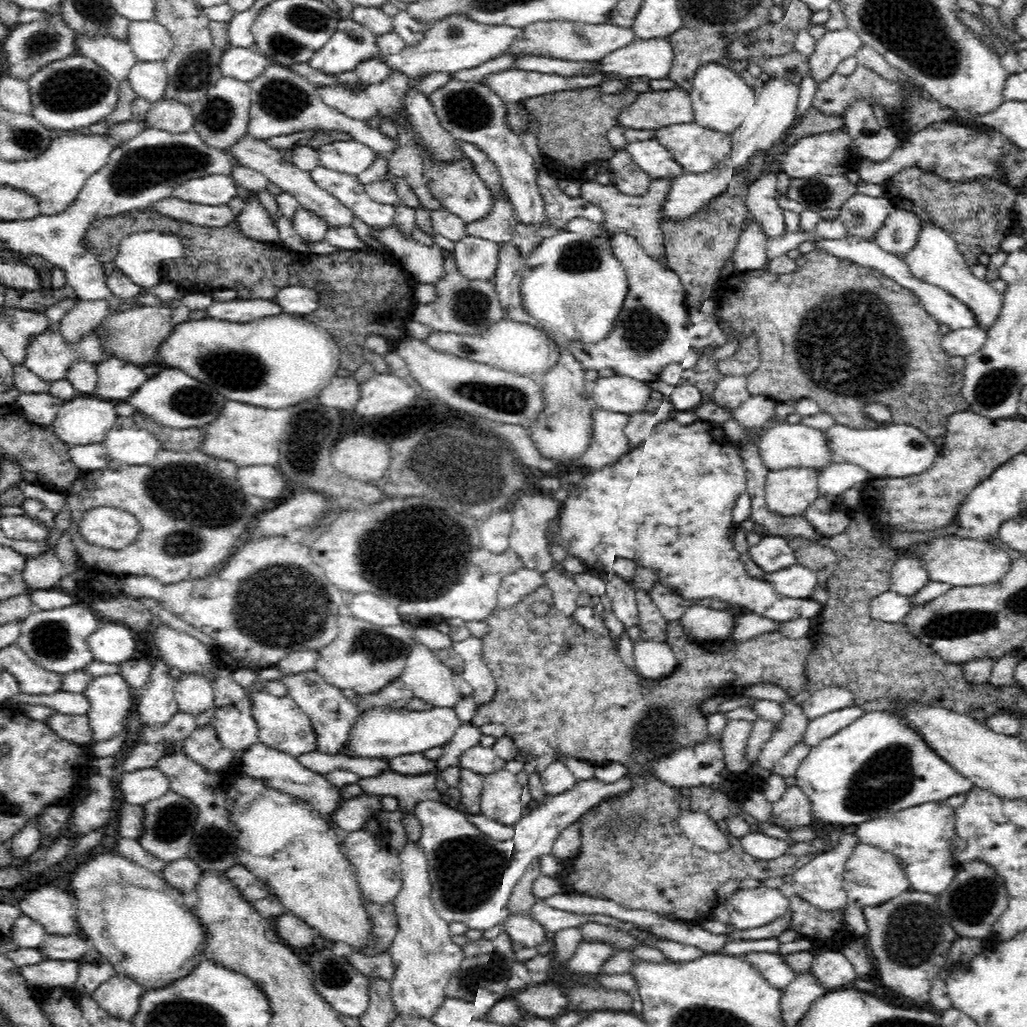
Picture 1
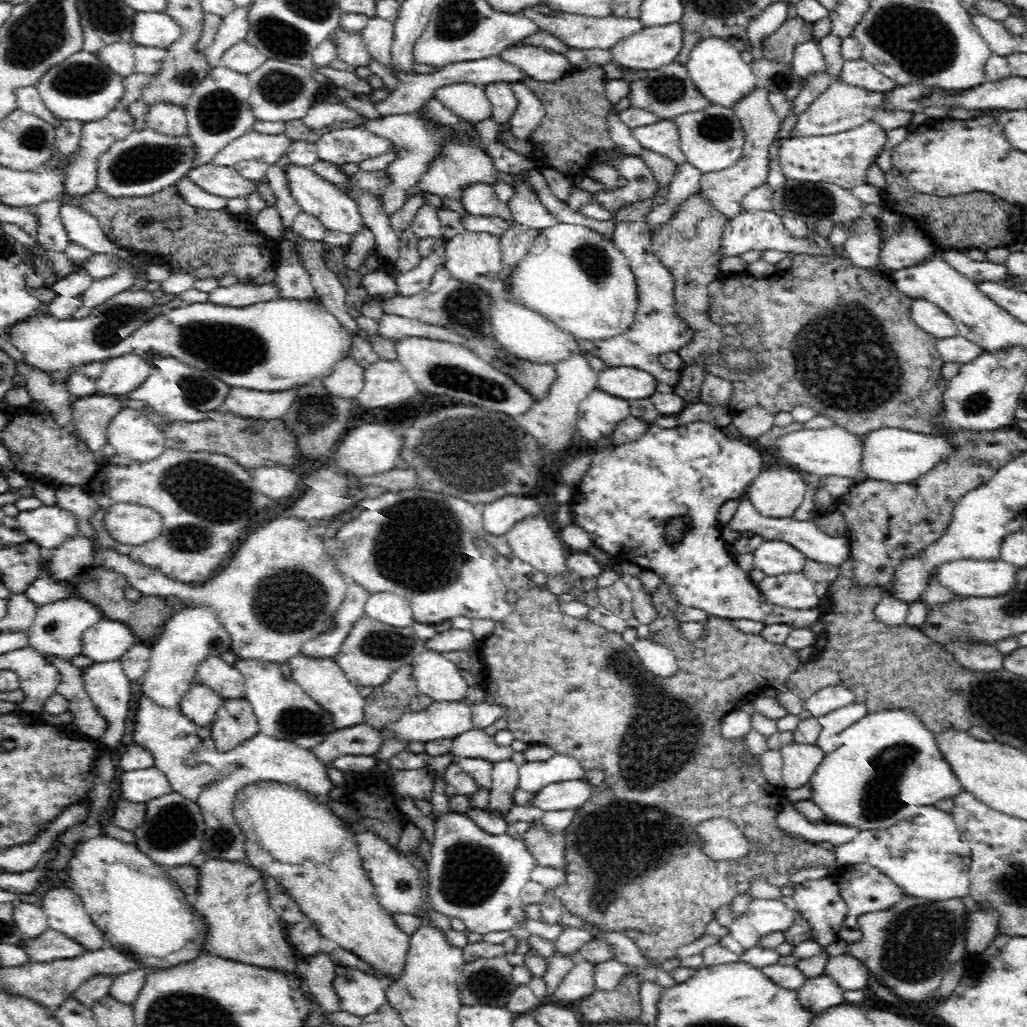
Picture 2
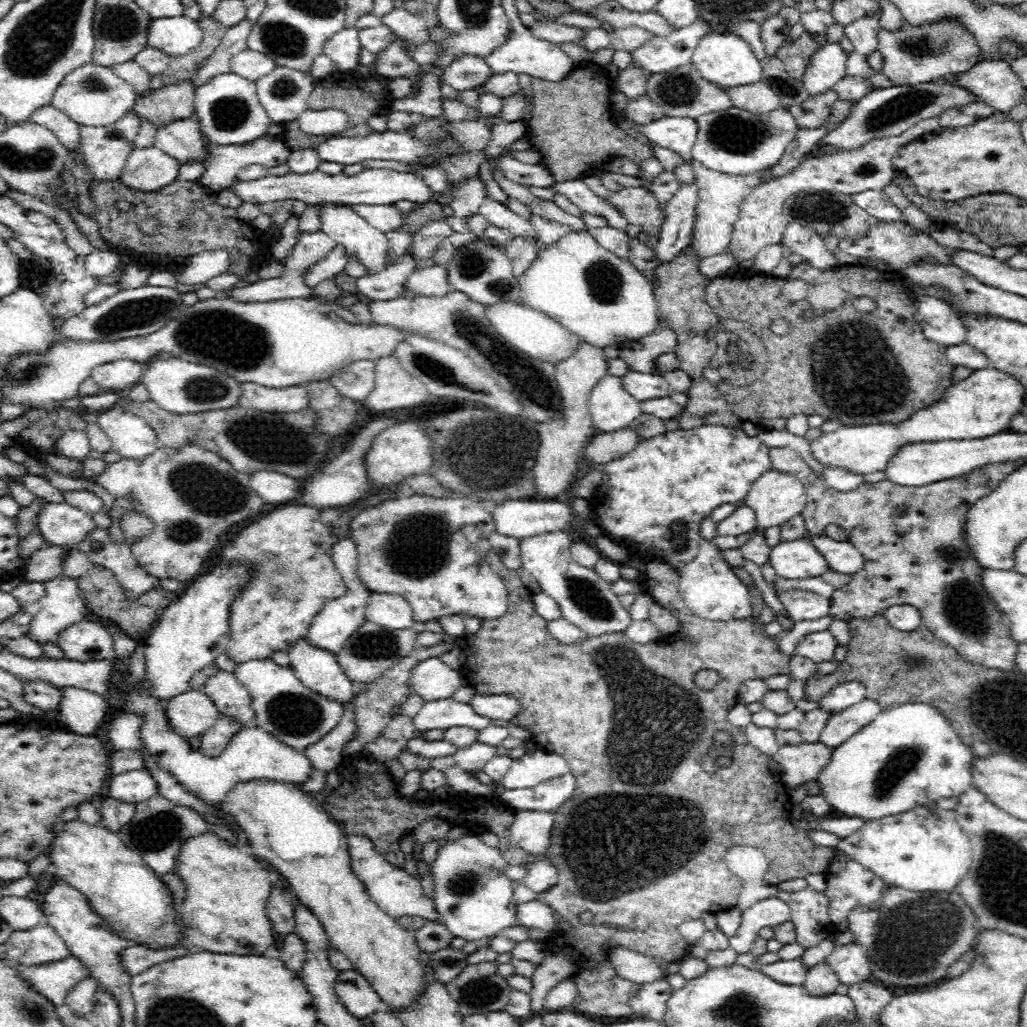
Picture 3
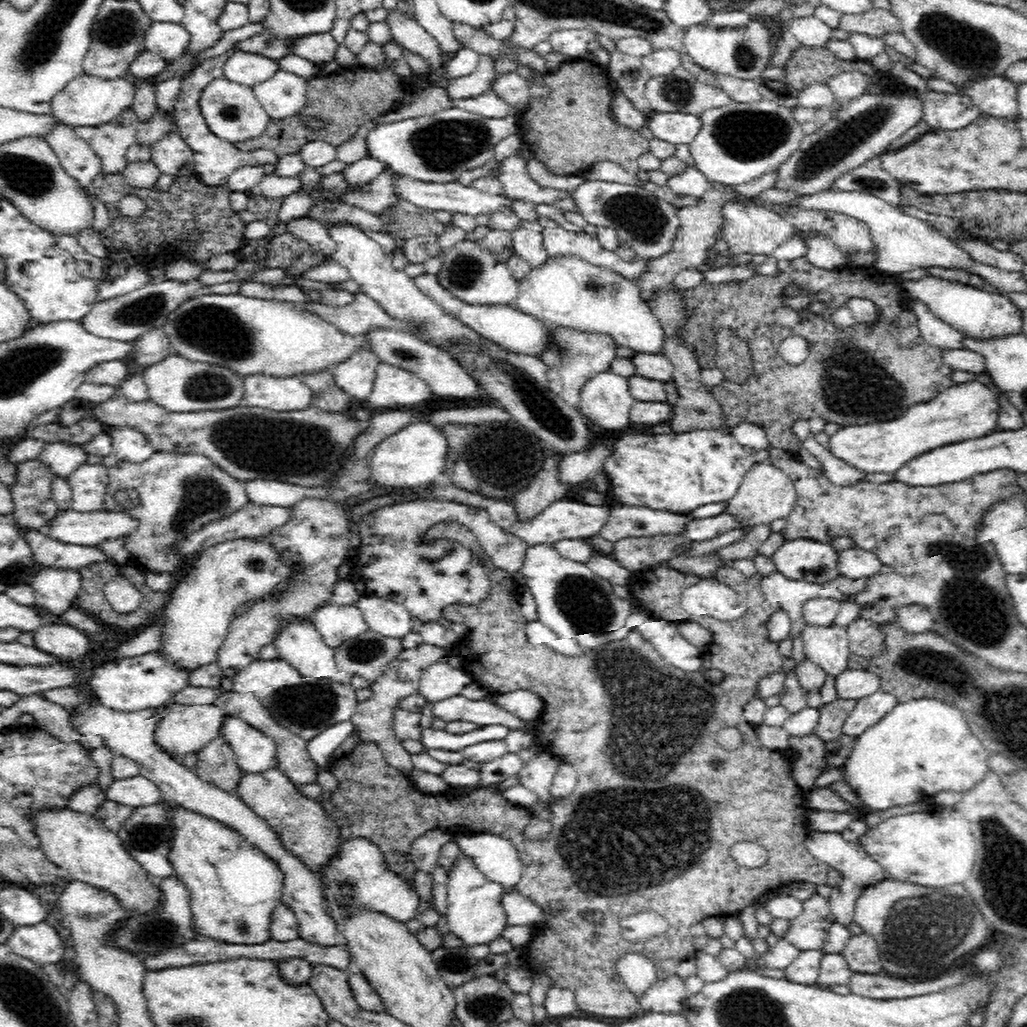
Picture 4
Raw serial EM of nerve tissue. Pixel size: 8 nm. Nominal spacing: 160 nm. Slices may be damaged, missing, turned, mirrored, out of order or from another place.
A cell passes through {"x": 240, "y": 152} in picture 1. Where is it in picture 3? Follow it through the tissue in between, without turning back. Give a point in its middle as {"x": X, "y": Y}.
{"x": 361, "y": 242}

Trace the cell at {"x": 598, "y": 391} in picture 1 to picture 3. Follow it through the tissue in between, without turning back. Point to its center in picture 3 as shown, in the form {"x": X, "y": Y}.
{"x": 646, "y": 387}

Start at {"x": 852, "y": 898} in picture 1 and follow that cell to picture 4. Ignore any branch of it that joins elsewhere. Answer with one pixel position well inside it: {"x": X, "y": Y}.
{"x": 859, "y": 871}

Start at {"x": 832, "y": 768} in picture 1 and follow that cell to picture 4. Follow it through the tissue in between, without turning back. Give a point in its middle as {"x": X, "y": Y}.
{"x": 923, "y": 748}

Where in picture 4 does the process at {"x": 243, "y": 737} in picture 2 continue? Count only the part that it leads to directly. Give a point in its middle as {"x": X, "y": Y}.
{"x": 216, "y": 764}

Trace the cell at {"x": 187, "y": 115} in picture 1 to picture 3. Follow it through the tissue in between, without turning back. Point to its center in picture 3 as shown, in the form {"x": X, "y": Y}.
{"x": 182, "y": 140}

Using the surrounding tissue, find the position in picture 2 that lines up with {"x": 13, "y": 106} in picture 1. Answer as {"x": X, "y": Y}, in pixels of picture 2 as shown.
{"x": 10, "y": 95}

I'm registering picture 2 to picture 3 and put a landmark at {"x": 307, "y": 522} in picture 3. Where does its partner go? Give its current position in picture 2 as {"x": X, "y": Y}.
{"x": 313, "y": 525}

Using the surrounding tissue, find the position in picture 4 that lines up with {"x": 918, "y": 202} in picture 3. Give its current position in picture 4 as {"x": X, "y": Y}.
{"x": 912, "y": 203}

